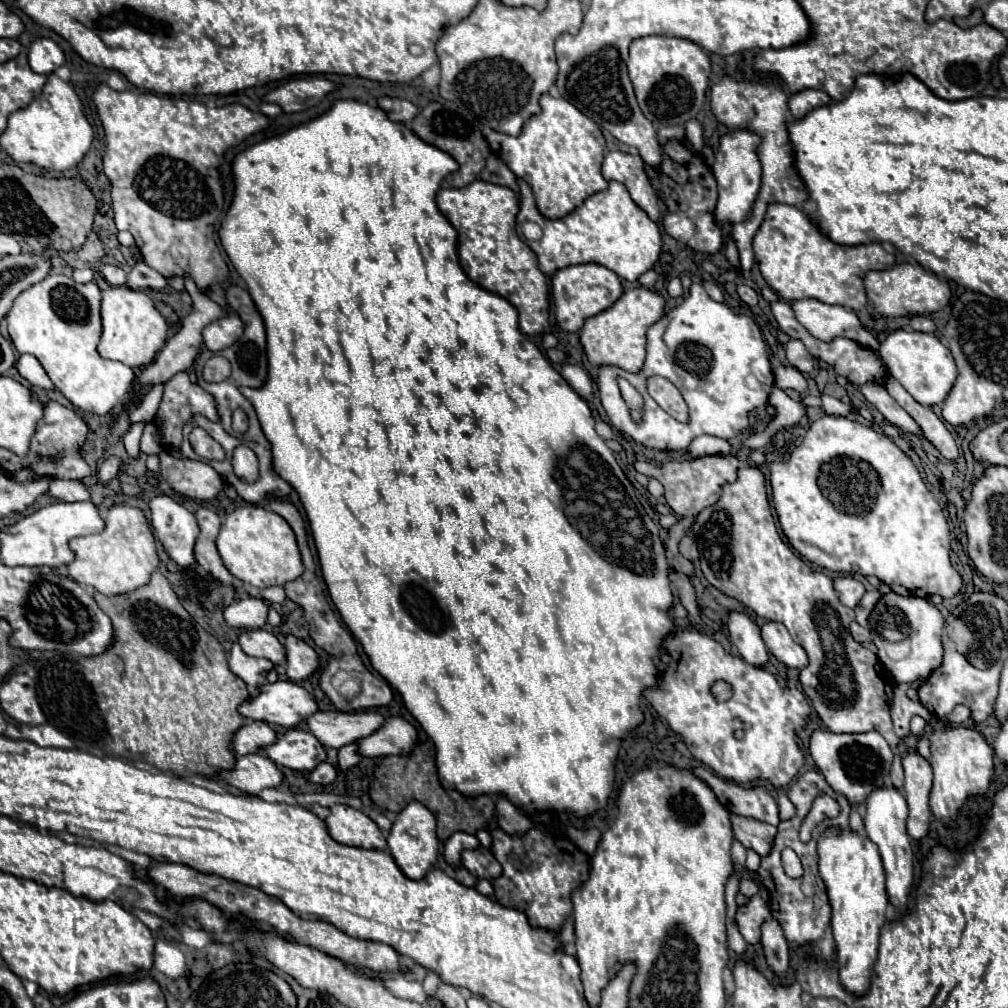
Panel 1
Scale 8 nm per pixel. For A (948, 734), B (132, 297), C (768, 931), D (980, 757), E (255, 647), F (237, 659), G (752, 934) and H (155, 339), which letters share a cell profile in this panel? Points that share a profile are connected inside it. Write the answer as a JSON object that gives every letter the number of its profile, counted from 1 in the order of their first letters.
{"A":1,"B":2,"C":3,"D":1,"E":4,"F":5,"G":6,"H":2}

